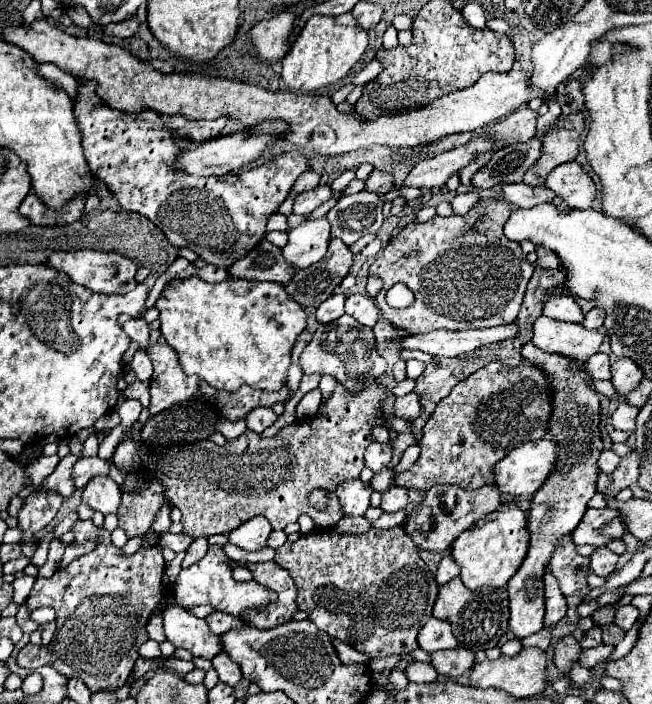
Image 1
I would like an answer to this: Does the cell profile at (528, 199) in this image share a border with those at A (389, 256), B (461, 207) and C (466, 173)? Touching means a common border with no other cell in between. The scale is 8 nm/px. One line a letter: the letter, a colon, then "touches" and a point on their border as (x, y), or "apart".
A: touches (507, 202)
B: apart
C: apart

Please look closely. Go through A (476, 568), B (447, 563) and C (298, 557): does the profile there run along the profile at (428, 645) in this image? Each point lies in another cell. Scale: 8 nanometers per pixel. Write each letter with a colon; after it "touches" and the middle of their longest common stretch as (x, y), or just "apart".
A: apart
B: apart
C: touches (419, 630)

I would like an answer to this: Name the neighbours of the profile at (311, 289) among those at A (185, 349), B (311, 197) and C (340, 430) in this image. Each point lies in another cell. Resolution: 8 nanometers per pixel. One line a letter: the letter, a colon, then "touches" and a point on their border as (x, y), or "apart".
A: touches (293, 298)
B: apart
C: apart

